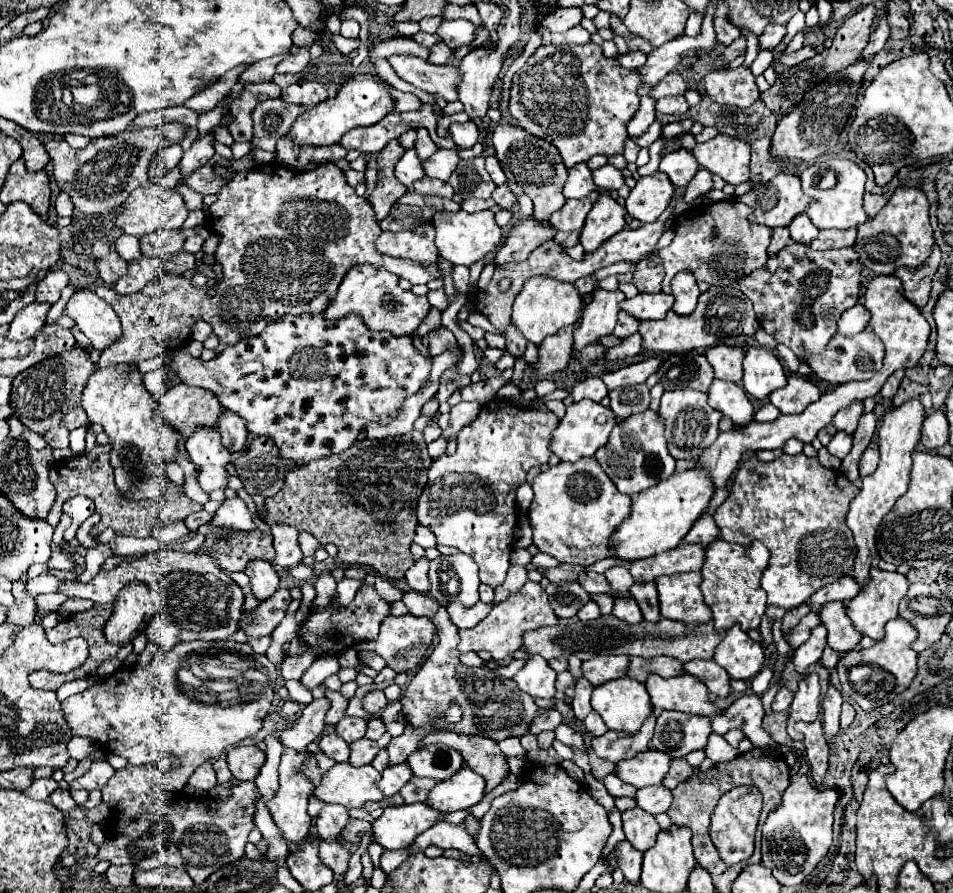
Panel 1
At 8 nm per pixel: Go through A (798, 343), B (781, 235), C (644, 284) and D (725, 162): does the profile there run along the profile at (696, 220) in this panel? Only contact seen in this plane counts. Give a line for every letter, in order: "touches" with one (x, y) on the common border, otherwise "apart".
A: touches (754, 271)
B: touches (768, 243)
C: touches (663, 270)
D: apart

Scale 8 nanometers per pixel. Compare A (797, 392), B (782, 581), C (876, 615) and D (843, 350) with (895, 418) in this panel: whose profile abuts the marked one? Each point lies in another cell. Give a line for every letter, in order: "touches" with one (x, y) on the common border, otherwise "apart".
A: apart
B: touches (851, 531)
C: touches (870, 577)
D: apart

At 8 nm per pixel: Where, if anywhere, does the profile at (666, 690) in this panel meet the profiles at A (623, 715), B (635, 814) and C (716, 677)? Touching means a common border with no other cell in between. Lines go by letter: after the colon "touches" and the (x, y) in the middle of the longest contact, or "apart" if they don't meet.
A: touches (649, 696)
B: apart
C: touches (698, 678)

